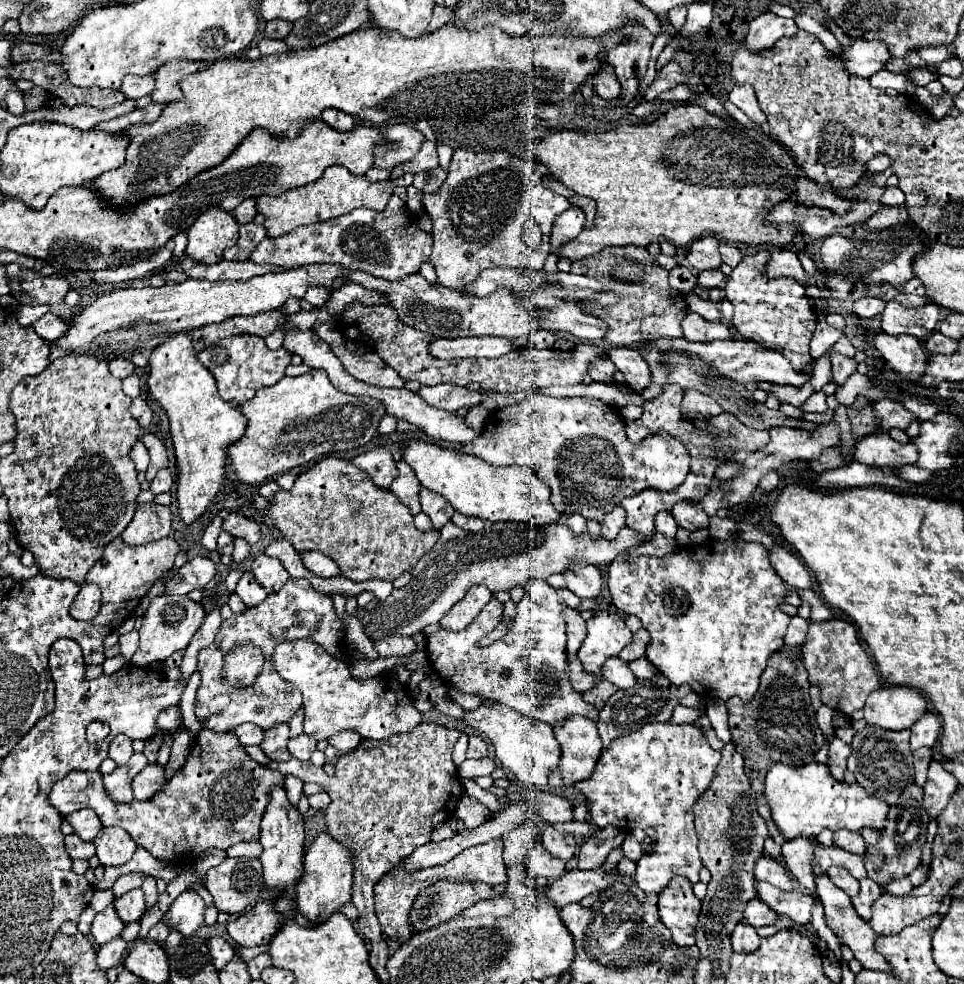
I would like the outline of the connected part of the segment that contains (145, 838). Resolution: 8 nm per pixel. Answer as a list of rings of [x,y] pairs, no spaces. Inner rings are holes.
[[[202,729],[194,739],[186,763],[172,775],[164,789],[148,801],[134,799],[130,803],[116,803],[104,787],[100,771],[72,771],[54,783],[50,803],[64,817],[84,807],[94,809],[104,827],[126,829],[132,839],[156,859],[182,859],[190,863],[210,847],[228,849],[240,841],[258,841],[260,819],[270,801],[268,793],[272,785],[284,785],[284,775],[252,761],[242,751],[242,745],[234,739],[232,731],[214,733],[210,729]]]

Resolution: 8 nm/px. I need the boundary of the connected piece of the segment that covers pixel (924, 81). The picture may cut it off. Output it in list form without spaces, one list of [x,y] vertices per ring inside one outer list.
[[[914,69],[914,71],[910,71],[910,79],[918,85],[928,85],[930,81],[936,81],[938,75],[932,75],[932,71],[928,71],[928,69]]]

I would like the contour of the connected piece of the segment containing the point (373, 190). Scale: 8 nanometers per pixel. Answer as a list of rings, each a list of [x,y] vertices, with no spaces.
[[[328,167],[324,171],[324,175],[310,185],[304,187],[294,187],[292,191],[286,191],[278,197],[268,197],[262,195],[258,199],[258,211],[262,215],[266,215],[266,231],[268,237],[280,237],[290,233],[292,229],[300,227],[300,225],[310,225],[310,223],[318,223],[318,221],[328,221],[340,215],[350,213],[356,207],[368,207],[374,211],[382,211],[388,203],[388,199],[394,193],[394,187],[408,187],[412,185],[414,174],[407,173],[398,179],[388,179],[385,181],[368,181],[366,175],[350,175],[350,171],[346,171],[346,167]]]

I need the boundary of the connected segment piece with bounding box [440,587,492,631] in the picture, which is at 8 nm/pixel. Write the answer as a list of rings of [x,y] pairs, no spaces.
[[[470,587],[460,599],[440,621],[442,629],[450,631],[462,631],[466,625],[472,623],[472,619],[482,611],[482,607],[492,599],[492,593],[486,587]]]

